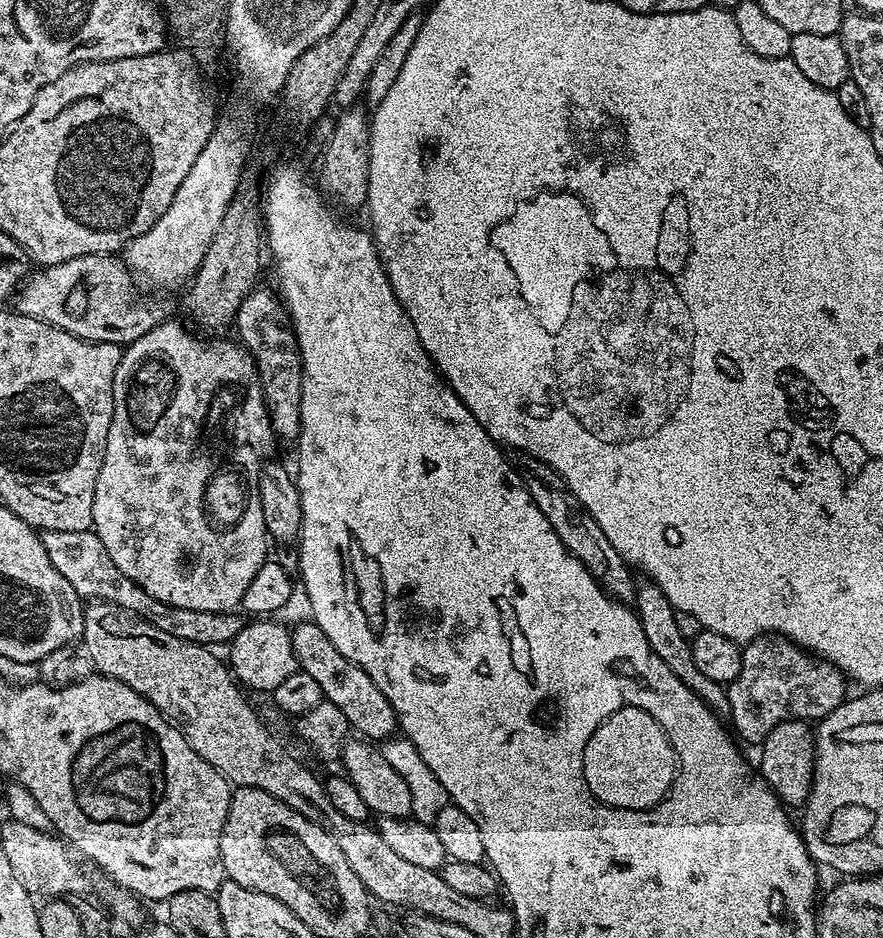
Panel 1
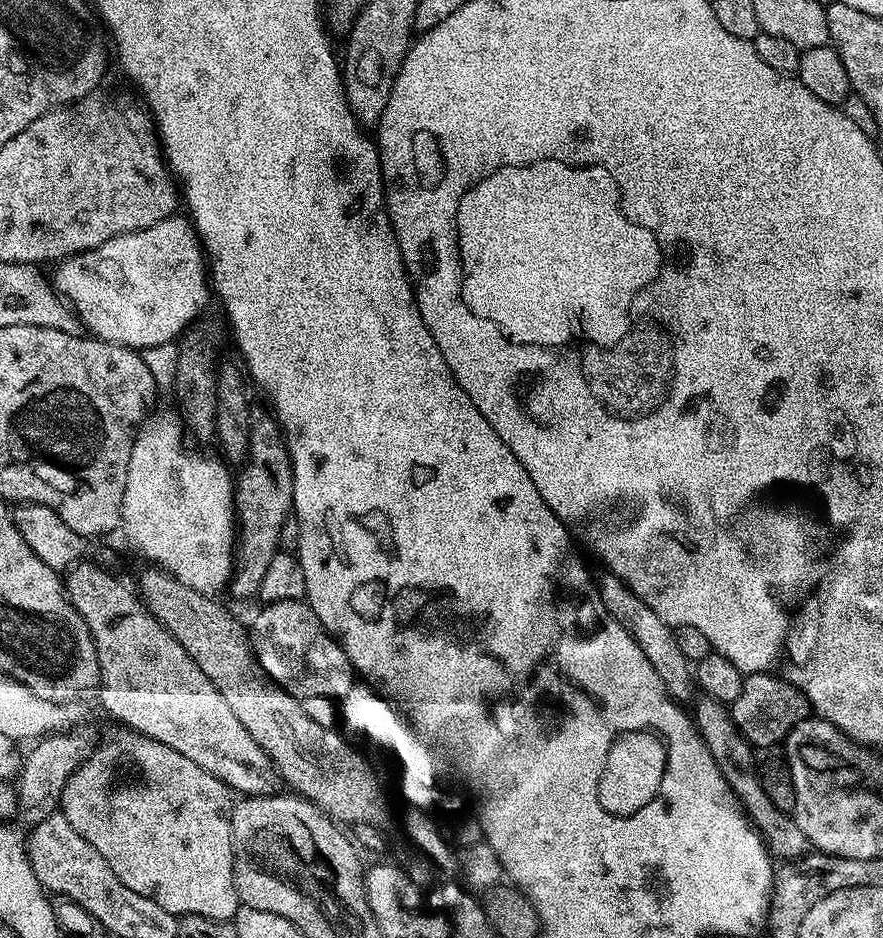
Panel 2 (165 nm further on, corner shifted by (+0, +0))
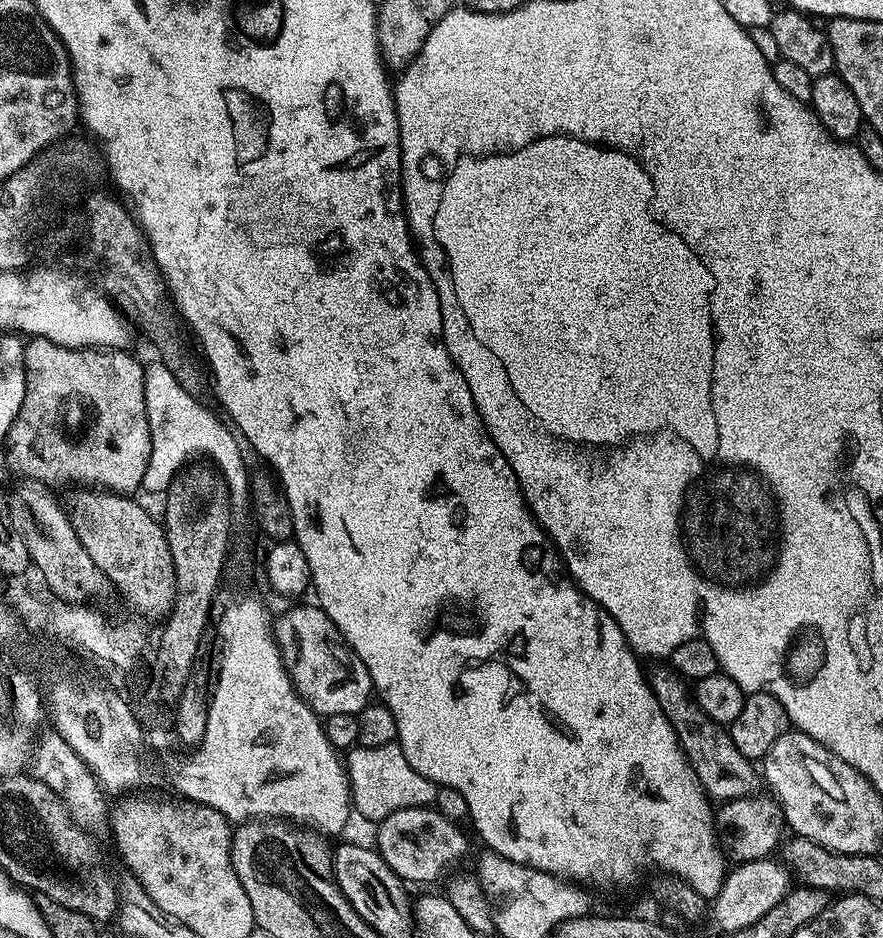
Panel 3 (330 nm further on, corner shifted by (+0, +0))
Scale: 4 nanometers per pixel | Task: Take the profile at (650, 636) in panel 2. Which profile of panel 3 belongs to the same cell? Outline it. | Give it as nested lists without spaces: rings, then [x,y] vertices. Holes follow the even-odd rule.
[[[664,666],[664,668],[656,668],[653,672],[650,672],[650,683],[652,693],[658,698],[658,706],[662,706],[670,726],[674,726],[676,737],[679,738],[681,746],[684,747],[684,753],[688,755],[688,761],[696,769],[700,785],[708,793],[709,797],[716,802],[727,802],[731,799],[737,800],[755,793],[757,791],[756,776],[758,780],[757,765],[753,761],[747,760],[738,750],[738,746],[734,746],[732,733],[725,725],[714,722],[697,706],[695,699],[690,695],[690,688],[684,677],[679,676],[671,666]]]

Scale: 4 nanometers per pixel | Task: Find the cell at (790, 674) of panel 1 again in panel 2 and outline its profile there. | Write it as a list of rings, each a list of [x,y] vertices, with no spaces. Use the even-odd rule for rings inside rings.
[[[756,670],[745,675],[742,694],[738,694],[736,701],[730,706],[738,730],[756,750],[768,748],[771,744],[779,745],[787,737],[788,731],[810,712],[808,700],[795,683],[787,679],[779,680],[770,673],[768,670]]]

